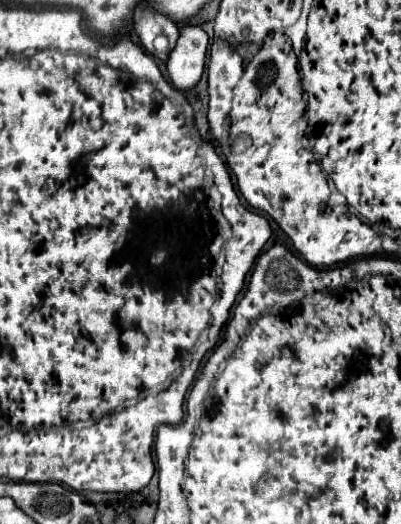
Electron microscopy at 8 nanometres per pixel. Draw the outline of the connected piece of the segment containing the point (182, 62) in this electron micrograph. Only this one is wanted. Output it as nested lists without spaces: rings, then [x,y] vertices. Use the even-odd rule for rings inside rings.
[[[185,24],[167,60],[167,74],[175,88],[191,90],[203,76],[209,36],[201,26]]]

